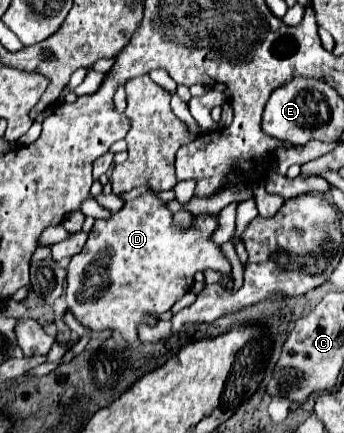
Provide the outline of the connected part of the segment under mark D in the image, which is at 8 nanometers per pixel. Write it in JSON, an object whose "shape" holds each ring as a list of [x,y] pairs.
{"shape":[[[144,195],[134,201],[126,201],[122,211],[114,213],[108,221],[96,221],[84,249],[70,259],[68,265],[68,287],[66,301],[72,315],[90,331],[112,331],[120,335],[126,343],[138,339],[140,325],[156,325],[158,315],[170,311],[172,305],[190,291],[194,283],[194,273],[204,269],[214,269],[224,277],[232,279],[232,267],[228,259],[220,253],[220,245],[210,241],[210,233],[216,227],[216,217],[198,215],[194,229],[182,231],[172,223],[172,213],[164,207],[156,195]]]}

